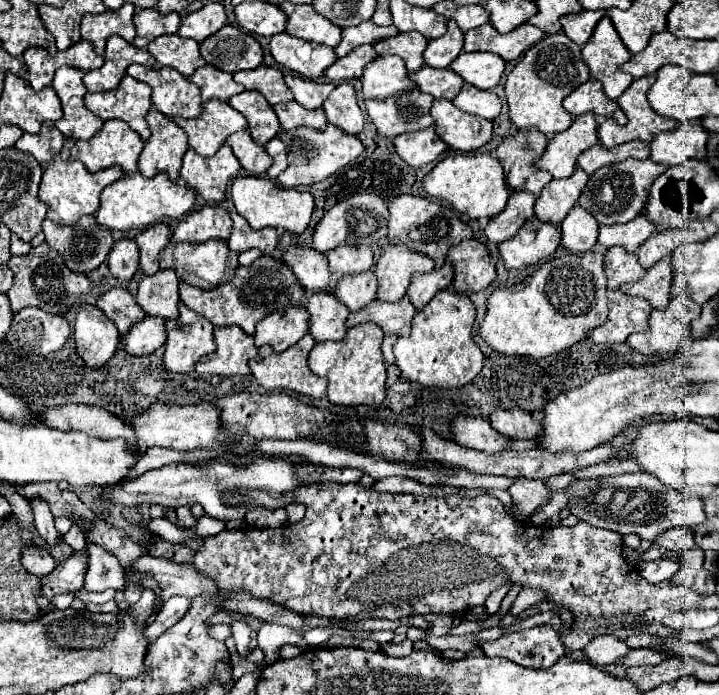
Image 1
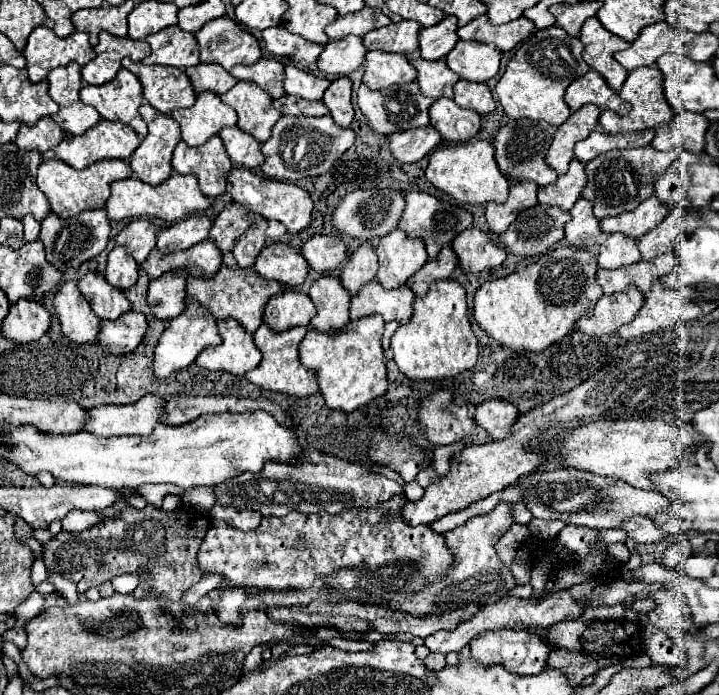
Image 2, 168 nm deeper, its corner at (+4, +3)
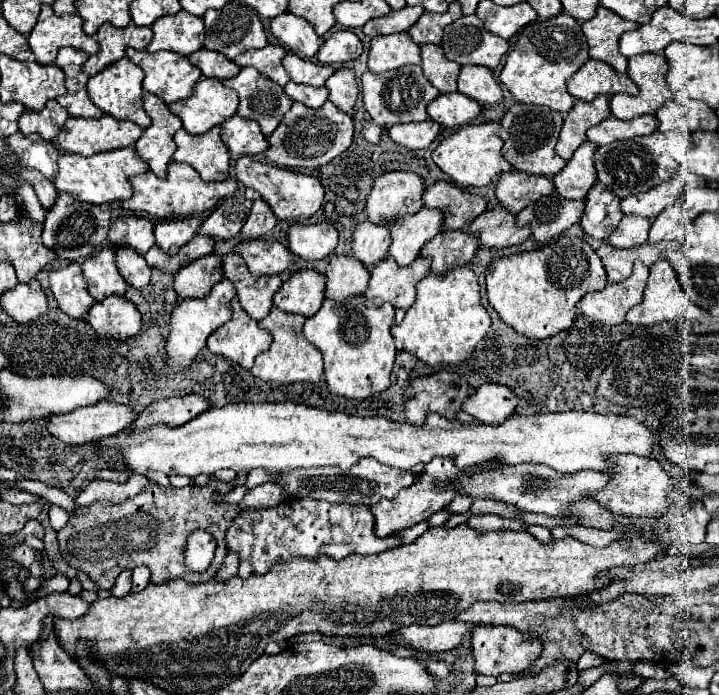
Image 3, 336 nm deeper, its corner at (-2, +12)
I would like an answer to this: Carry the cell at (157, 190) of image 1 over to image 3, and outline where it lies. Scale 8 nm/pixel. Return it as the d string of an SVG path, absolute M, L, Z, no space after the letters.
M171 162L169 164L169 172L167 178L157 178L153 172L145 172L139 176L131 176L131 186L133 186L133 196L129 200L123 200L121 206L125 210L133 210L133 212L147 212L151 216L159 216L159 218L185 218L191 214L201 214L205 210L211 210L221 198L231 196L237 190L237 182L235 180L223 180L223 182L205 182L199 172L189 166L189 164L179 164L179 162Z

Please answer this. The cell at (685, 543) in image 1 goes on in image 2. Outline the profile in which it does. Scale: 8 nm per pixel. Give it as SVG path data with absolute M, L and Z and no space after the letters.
M631 517L629 521L625 521L625 525L621 525L621 529L635 543L655 543L665 537L665 533L659 527L655 527L655 523L649 517Z

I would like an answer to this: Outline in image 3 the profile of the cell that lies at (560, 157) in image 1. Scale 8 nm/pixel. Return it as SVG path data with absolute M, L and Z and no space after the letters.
M597 96L591 102L577 100L565 116L565 124L559 134L555 152L563 160L569 160L573 152L587 140L585 132L605 118L609 118L609 96Z

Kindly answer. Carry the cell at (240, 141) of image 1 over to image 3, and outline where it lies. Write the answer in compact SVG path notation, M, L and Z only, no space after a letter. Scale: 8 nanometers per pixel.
M237 114L221 124L221 138L233 156L255 156L269 148L261 126Z

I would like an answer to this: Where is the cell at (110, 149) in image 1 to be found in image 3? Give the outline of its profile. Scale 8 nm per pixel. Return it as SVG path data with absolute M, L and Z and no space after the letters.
M103 114L97 120L69 118L57 136L57 142L65 152L91 156L97 152L133 146L141 134L143 130L135 122L123 122L111 114Z

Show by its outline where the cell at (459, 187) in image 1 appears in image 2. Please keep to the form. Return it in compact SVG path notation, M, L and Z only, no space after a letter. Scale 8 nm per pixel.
M469 141L469 143L449 145L429 155L429 165L425 169L425 175L439 191L445 191L459 203L469 203L469 205L479 205L485 201L505 203L509 183L501 175L493 153L495 149L489 141Z

